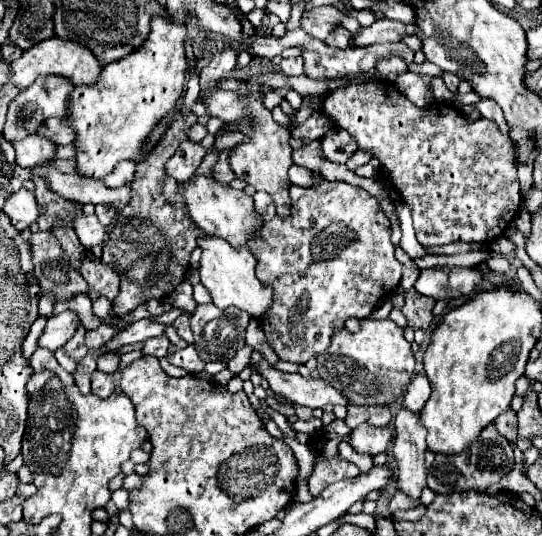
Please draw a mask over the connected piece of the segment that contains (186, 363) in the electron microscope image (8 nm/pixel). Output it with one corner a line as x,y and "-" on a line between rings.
192,344
186,346
186,348
182,348
182,350
176,350
176,354
170,356
168,360
170,360
174,366
184,368
186,372
202,372
202,370
204,370
204,362
200,360
200,356
198,356
198,352
194,350

